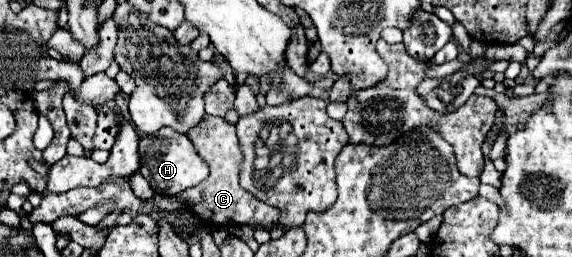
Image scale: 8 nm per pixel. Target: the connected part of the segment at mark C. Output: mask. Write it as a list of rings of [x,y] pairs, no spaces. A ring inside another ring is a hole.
[[[205,116],[197,126],[193,126],[187,132],[187,136],[193,142],[197,154],[207,162],[209,176],[201,184],[187,188],[187,190],[175,194],[173,198],[179,200],[187,212],[195,214],[201,220],[205,230],[219,230],[219,228],[225,228],[231,224],[241,224],[241,226],[245,224],[255,230],[269,230],[273,224],[279,222],[279,216],[281,216],[279,208],[261,202],[259,198],[251,196],[251,192],[247,192],[239,184],[243,152],[241,152],[241,144],[239,144],[235,126],[231,122],[227,122],[221,116]]]

